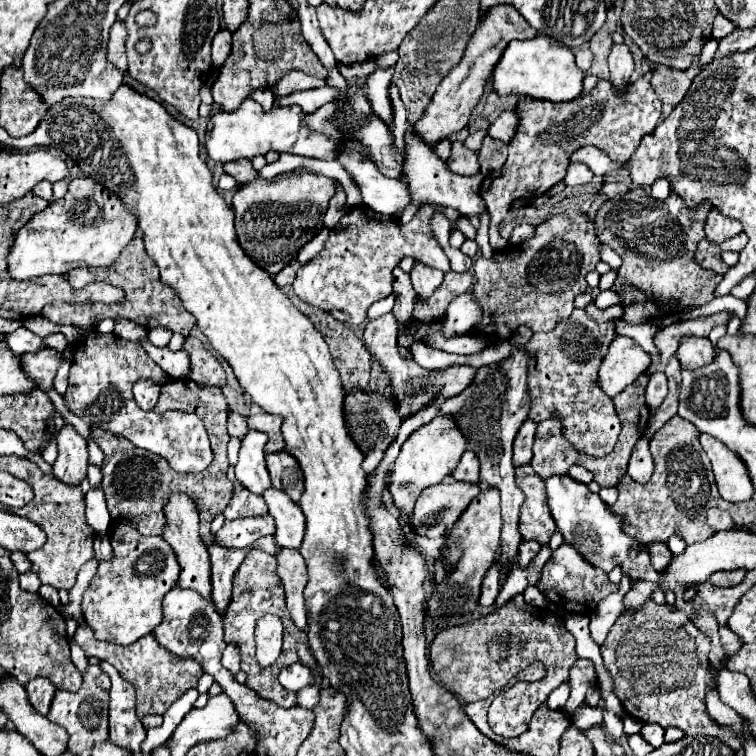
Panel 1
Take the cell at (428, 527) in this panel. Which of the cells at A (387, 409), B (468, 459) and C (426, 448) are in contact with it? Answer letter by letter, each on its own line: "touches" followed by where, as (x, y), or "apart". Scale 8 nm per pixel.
A: apart
B: touches (464, 481)
C: touches (423, 490)

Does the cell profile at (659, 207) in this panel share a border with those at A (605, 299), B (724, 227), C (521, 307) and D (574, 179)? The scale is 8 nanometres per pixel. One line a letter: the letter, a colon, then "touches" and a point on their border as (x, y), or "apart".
A: touches (618, 294)
B: touches (705, 222)
C: touches (595, 231)
D: apart

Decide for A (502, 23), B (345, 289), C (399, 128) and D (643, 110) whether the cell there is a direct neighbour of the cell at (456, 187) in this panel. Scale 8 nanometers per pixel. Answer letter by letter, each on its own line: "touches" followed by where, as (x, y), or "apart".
A: touches (420, 137)
B: touches (416, 213)
C: touches (404, 141)
D: touches (481, 195)

